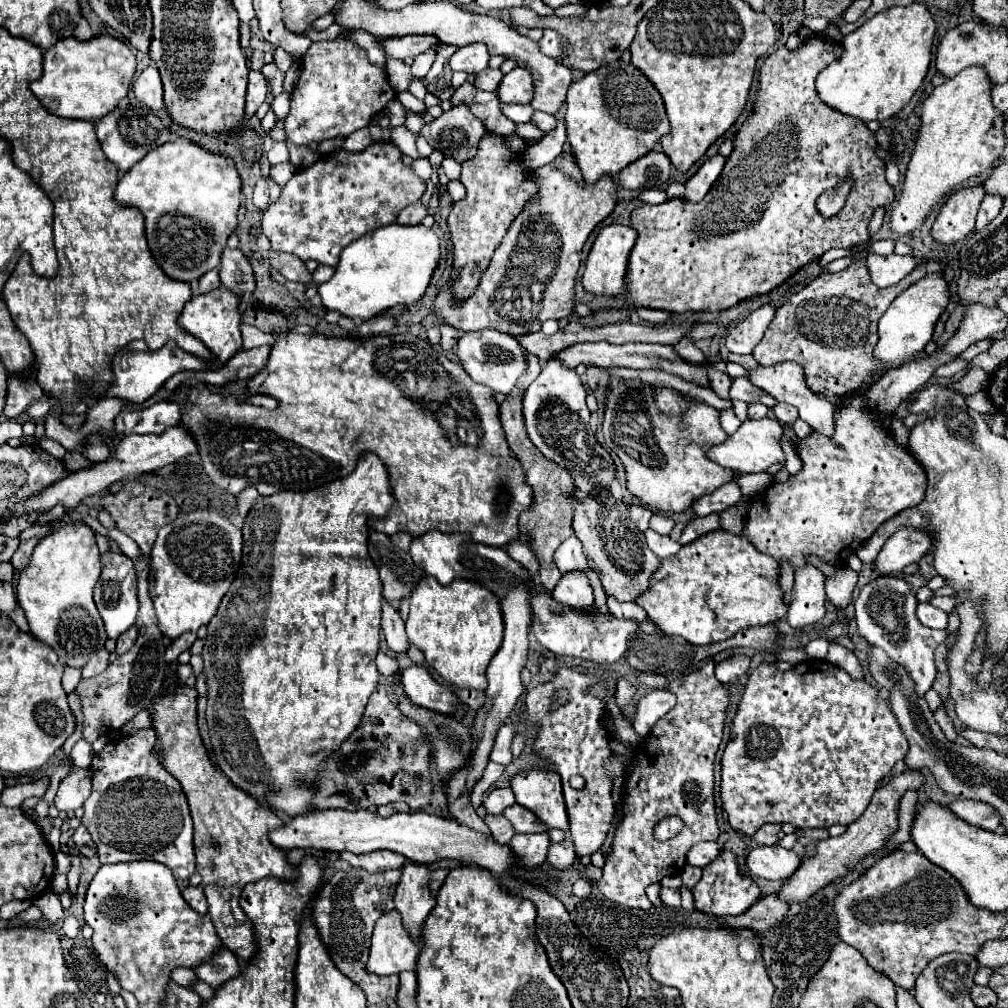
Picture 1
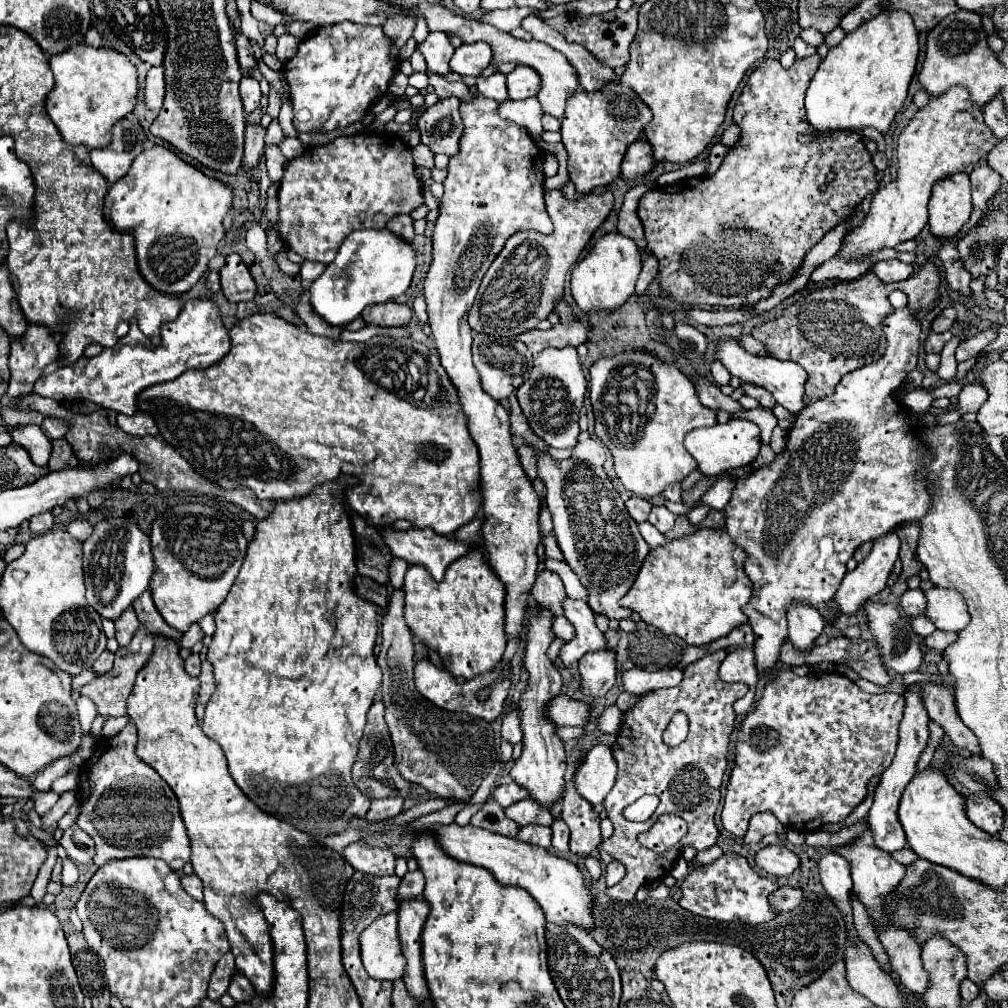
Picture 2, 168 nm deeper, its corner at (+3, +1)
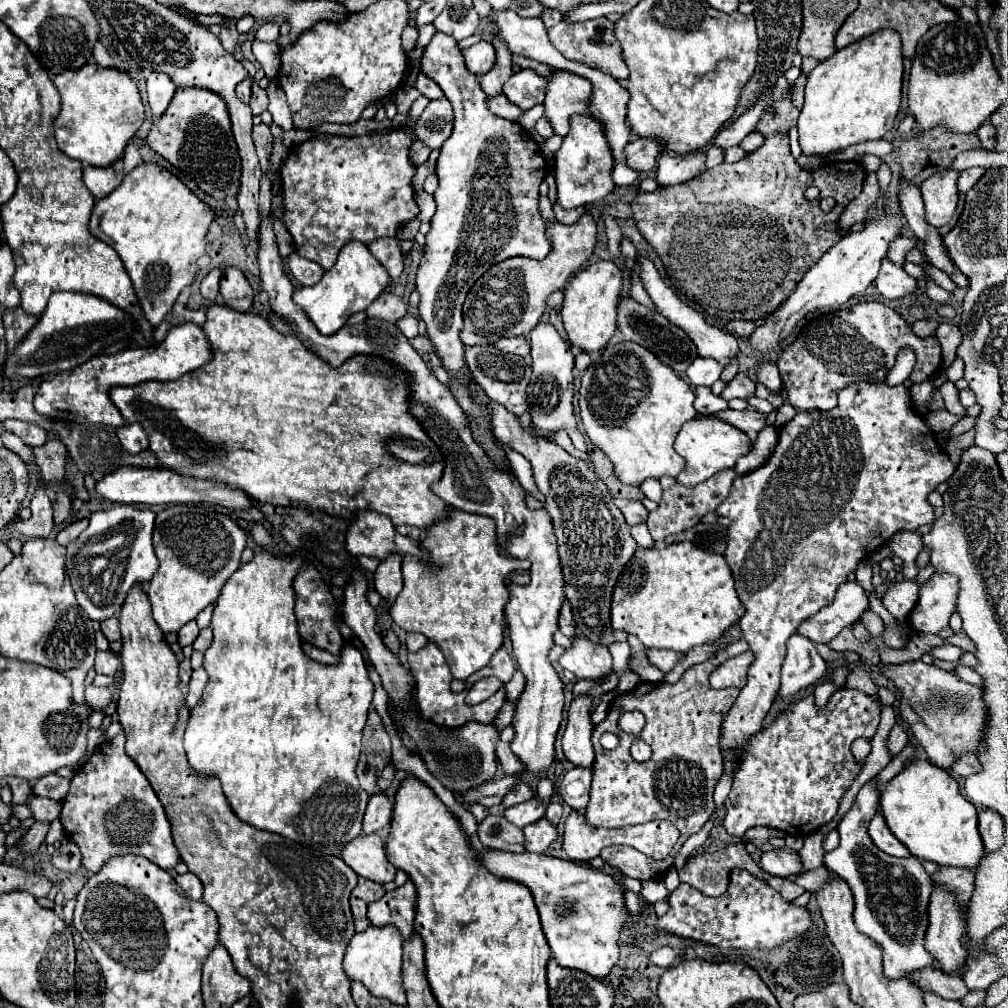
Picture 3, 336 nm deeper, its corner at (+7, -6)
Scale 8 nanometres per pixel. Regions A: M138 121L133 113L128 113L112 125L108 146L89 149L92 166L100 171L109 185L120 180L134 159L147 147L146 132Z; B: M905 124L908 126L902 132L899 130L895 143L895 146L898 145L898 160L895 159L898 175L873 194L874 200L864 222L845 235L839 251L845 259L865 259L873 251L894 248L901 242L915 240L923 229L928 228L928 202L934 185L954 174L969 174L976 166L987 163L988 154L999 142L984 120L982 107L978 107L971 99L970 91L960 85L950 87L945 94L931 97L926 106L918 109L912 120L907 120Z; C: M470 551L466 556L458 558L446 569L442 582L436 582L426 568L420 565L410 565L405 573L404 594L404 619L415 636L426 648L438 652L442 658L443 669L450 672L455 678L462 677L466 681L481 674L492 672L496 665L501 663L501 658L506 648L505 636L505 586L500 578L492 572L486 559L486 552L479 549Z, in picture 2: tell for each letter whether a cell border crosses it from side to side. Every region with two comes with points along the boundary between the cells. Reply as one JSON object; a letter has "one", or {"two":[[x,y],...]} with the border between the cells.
{"A":"one","B":"one","C":"one"}

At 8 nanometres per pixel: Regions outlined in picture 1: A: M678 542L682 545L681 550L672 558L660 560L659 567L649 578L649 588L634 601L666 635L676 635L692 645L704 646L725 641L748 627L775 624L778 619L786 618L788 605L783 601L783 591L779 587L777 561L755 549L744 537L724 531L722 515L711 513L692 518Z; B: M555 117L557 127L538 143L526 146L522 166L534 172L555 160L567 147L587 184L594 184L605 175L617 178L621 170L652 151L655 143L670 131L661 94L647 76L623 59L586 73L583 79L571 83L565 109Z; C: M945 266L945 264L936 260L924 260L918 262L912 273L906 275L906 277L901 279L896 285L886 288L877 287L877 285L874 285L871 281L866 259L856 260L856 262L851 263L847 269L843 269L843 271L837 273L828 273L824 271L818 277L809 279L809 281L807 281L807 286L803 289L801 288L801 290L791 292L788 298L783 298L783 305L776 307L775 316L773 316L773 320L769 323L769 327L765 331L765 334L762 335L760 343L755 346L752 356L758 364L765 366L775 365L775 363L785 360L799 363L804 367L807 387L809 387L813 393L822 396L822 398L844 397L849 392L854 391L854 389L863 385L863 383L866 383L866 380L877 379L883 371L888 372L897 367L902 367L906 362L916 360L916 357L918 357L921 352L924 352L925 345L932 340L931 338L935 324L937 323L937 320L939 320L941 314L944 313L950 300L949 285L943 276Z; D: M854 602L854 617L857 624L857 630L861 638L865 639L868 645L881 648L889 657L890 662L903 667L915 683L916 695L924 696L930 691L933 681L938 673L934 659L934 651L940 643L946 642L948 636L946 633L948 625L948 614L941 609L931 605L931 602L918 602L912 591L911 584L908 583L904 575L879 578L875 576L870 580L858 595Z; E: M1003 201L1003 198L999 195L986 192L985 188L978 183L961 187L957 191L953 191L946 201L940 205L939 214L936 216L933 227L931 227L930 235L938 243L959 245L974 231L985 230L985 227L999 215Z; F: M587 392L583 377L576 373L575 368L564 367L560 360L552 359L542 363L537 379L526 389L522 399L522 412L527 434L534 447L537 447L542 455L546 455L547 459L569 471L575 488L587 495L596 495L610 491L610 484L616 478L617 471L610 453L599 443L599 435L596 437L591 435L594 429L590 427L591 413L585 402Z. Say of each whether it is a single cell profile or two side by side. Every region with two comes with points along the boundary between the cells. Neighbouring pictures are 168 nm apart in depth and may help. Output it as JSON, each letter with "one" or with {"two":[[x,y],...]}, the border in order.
{"A":{"two":[[721,526],[701,534],[682,545]]},"B":{"two":[[563,111],[562,115],[566,133],[565,143],[567,146]]},"C":{"two":[[942,274],[933,272],[911,284],[878,319],[878,338],[872,356],[883,370]]},"D":{"two":[[918,602],[915,608],[915,614],[918,619],[930,628],[945,630]]},"E":{"two":[[986,192],[978,206],[975,217],[975,230]]},"F":"one"}

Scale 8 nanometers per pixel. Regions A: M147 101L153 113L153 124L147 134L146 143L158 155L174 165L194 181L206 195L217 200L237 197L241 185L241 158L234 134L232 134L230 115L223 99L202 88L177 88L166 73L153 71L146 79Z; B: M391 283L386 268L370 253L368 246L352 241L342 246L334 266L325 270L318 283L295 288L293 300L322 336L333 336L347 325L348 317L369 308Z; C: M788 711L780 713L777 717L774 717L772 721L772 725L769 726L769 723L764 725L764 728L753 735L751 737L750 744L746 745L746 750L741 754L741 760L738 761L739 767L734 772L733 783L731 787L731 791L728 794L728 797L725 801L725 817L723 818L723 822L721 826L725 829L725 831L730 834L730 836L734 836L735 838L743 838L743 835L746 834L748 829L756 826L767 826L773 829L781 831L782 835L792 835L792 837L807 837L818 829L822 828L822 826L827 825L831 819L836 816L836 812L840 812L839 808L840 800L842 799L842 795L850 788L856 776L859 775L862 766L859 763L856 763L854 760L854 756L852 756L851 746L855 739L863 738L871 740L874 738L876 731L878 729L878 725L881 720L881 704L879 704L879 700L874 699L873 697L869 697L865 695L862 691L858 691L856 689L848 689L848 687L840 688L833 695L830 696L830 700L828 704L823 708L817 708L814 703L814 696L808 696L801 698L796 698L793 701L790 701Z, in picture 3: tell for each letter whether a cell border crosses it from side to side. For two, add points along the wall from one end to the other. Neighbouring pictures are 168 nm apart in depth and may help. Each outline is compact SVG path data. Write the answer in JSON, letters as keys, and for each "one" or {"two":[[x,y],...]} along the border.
{"A":{"two":[[177,88],[165,110],[154,119]]},"B":"one","C":"one"}

